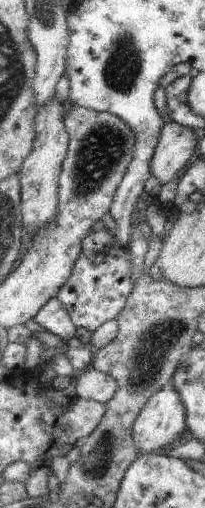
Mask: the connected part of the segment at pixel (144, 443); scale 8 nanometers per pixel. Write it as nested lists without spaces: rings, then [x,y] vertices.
[[[172,382],[166,384],[160,392],[156,392],[144,406],[144,410],[140,412],[140,416],[136,418],[136,423],[133,427],[133,440],[136,448],[142,454],[153,454],[154,450],[159,448],[171,448],[173,443],[178,440],[181,441],[181,434],[186,430],[187,411],[180,392],[176,390]]]

